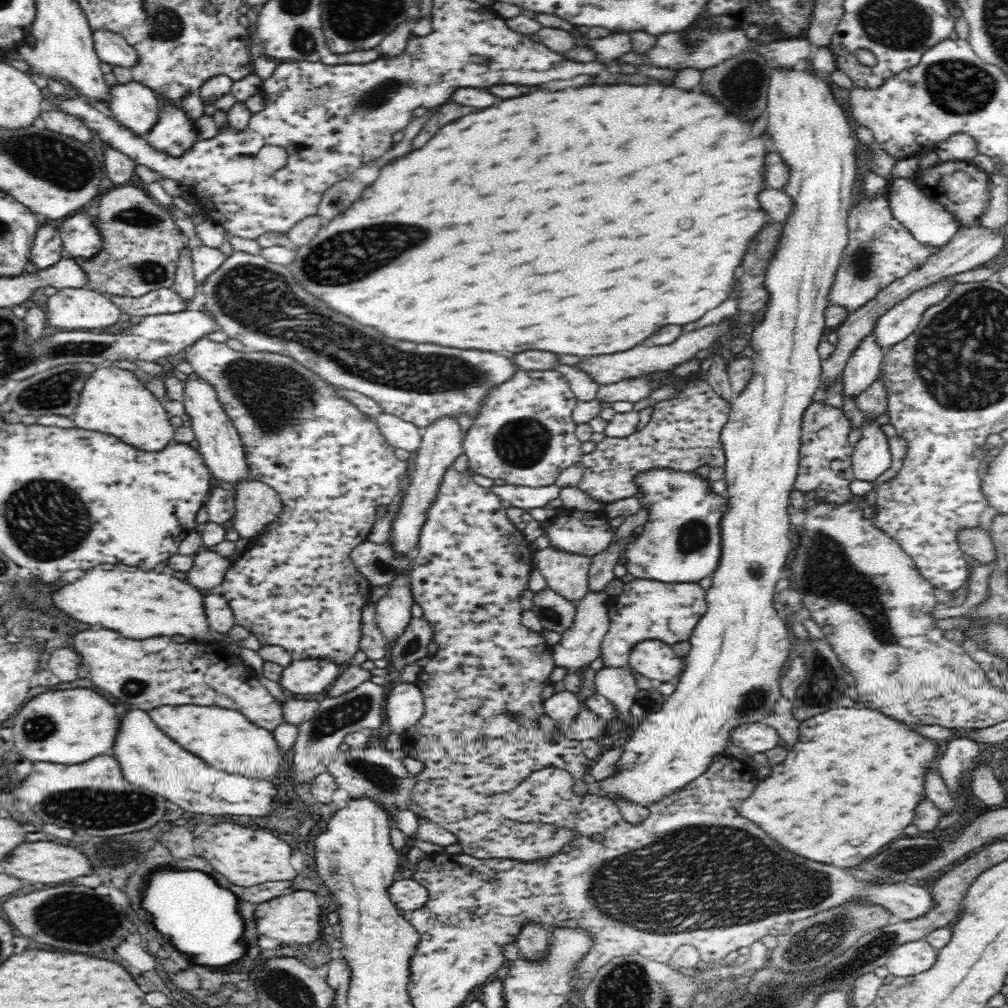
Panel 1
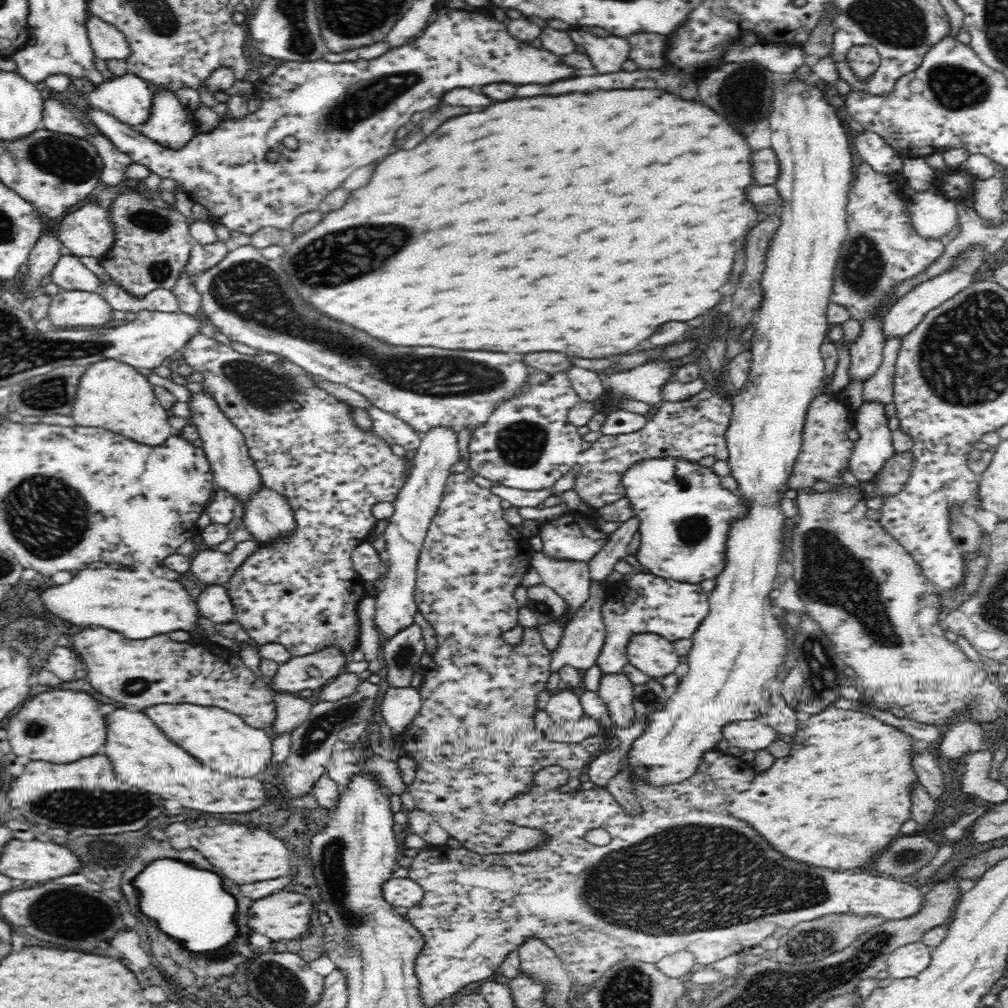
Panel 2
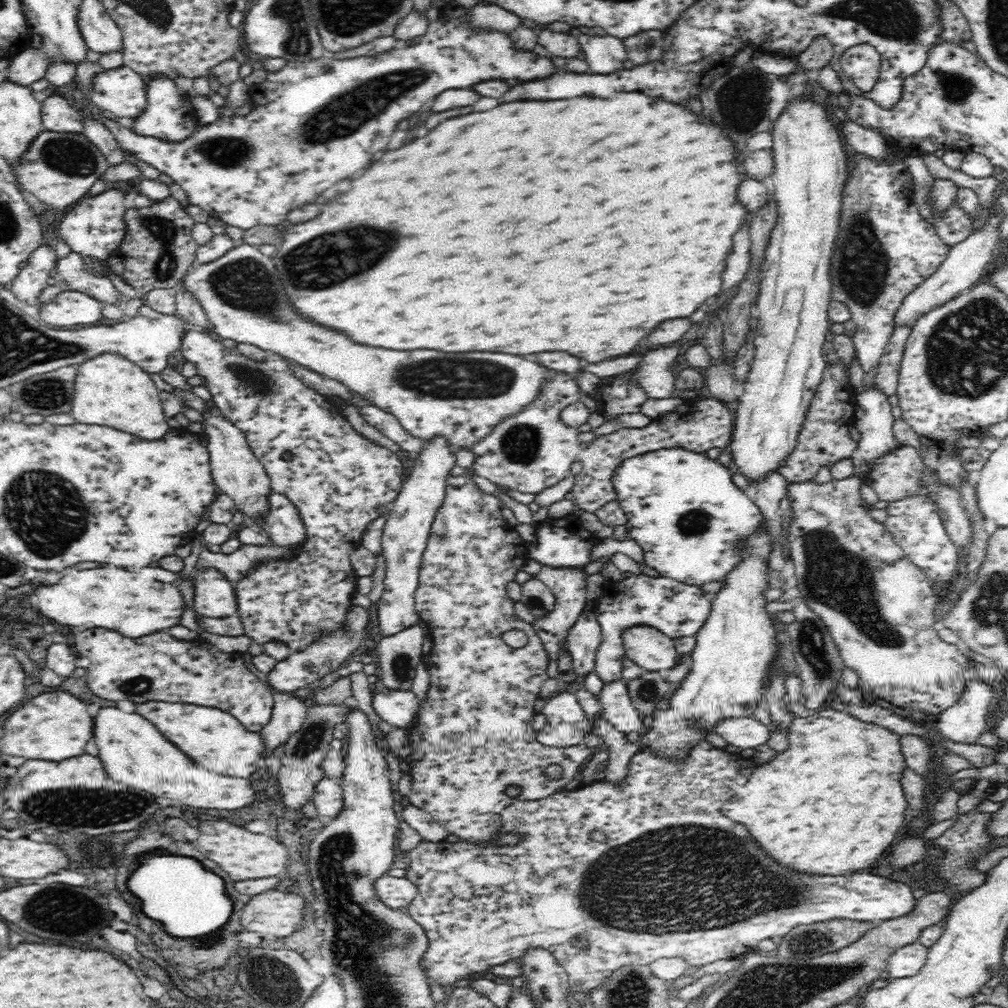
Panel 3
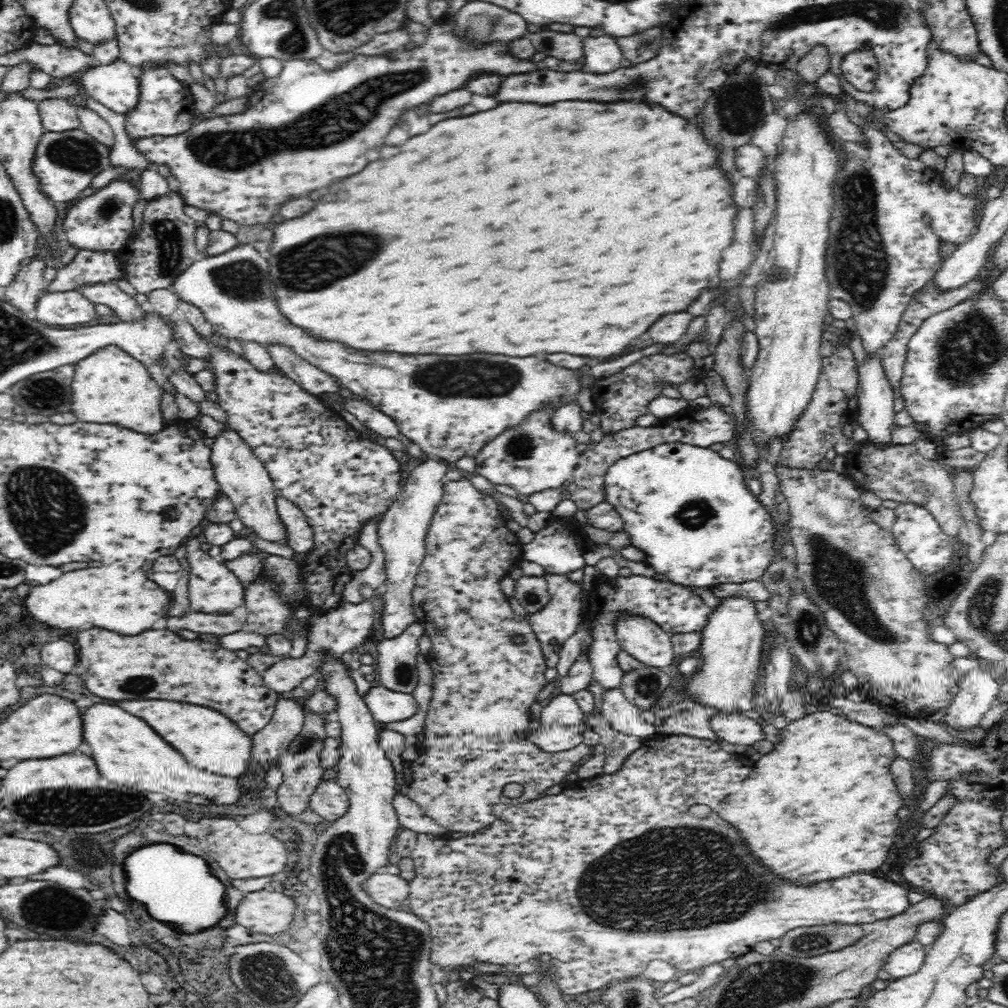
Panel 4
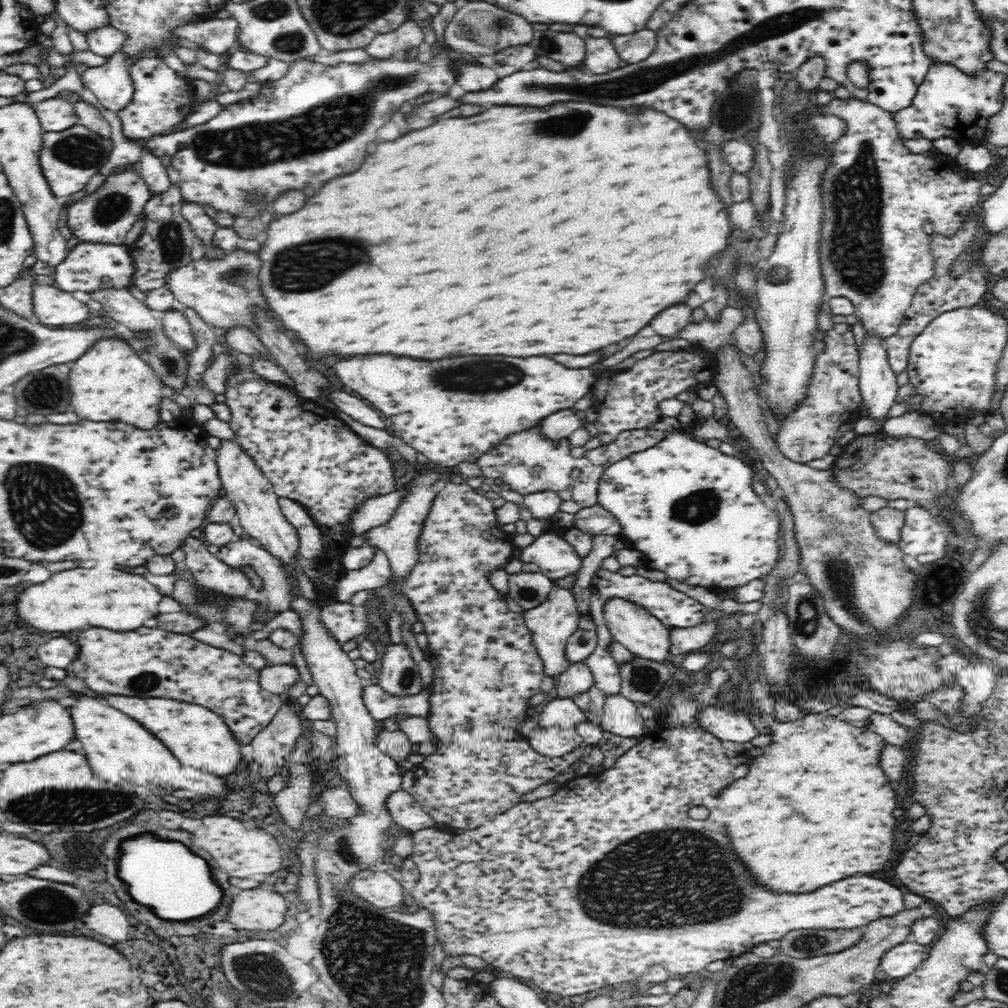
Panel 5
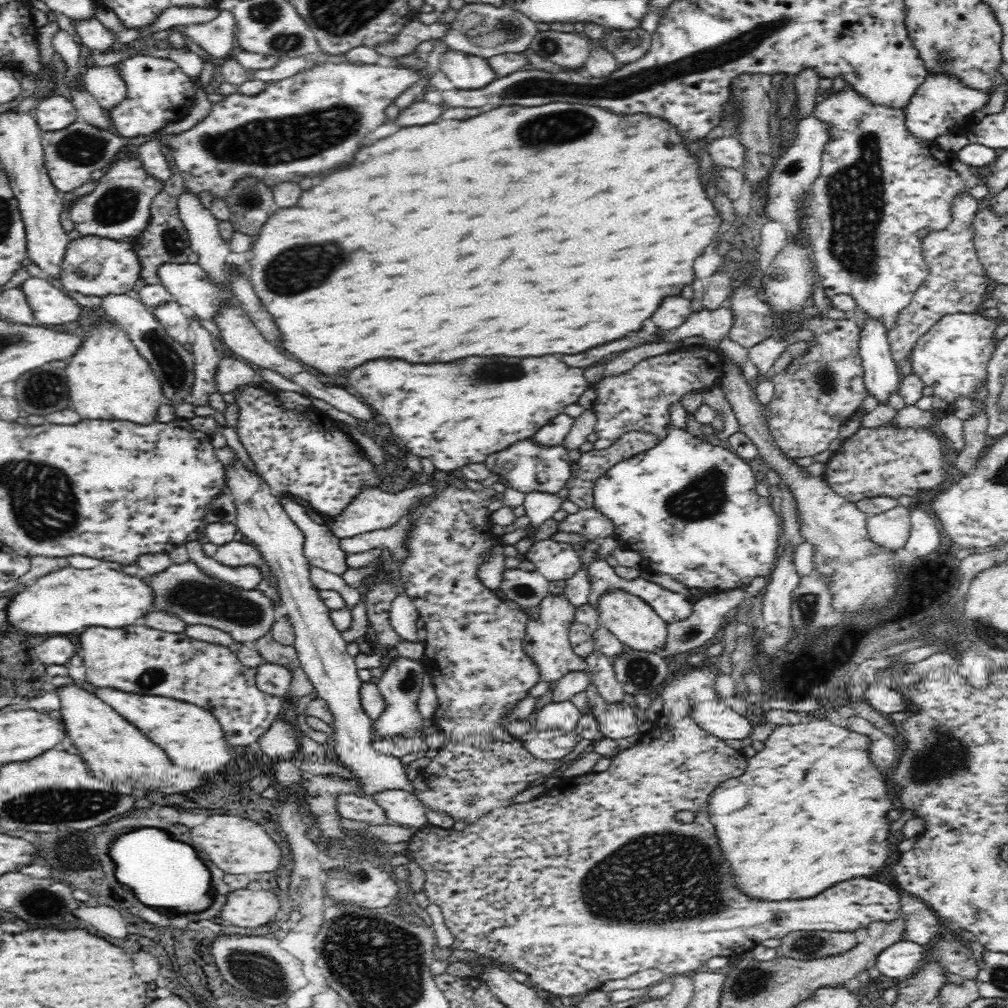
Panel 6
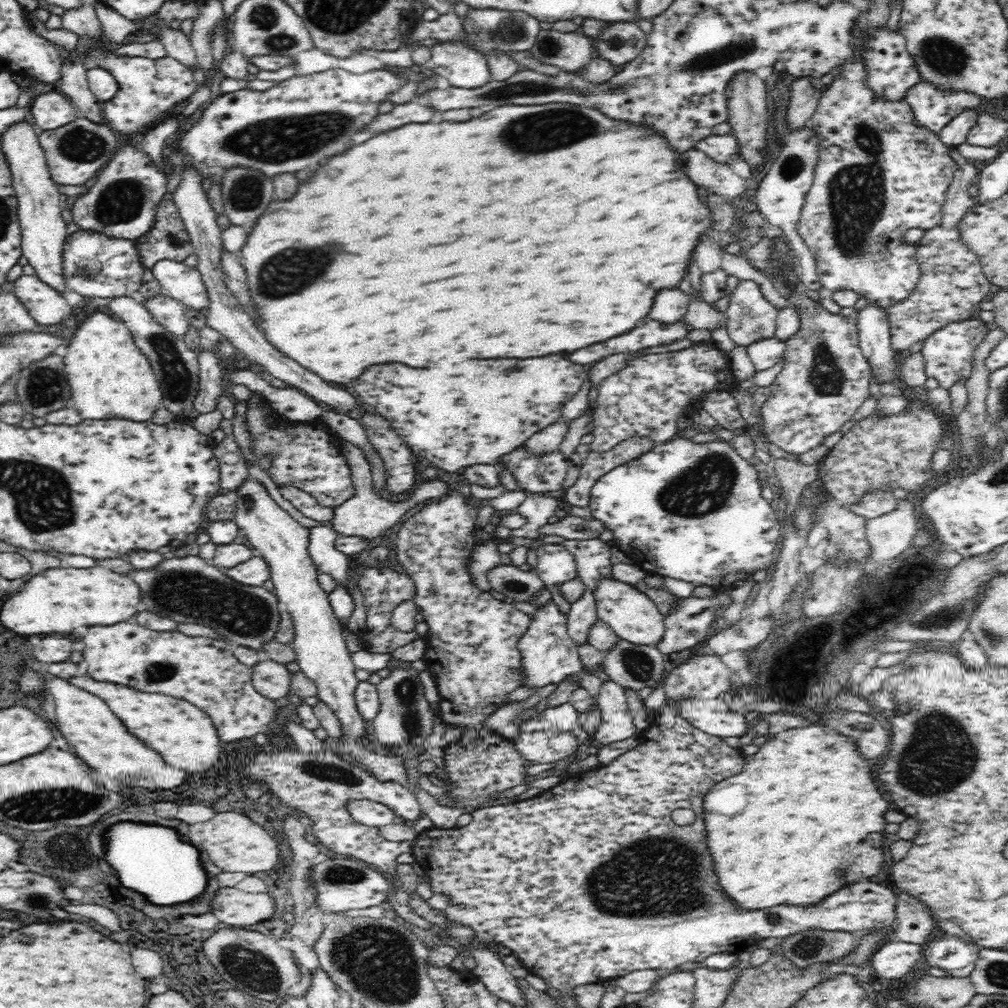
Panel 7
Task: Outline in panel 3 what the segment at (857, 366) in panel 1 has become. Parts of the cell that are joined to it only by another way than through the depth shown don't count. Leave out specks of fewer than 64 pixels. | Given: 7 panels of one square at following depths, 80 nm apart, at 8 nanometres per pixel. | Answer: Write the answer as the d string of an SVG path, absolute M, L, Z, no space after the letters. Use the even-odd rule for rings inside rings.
M888 150L888 158L872 158L866 156L861 152L855 152L852 158L852 170L848 171L848 176L842 186L842 206L840 206L840 218L838 218L838 236L834 240L834 248L832 250L831 266L830 266L830 279L832 280L832 293L831 299L846 304L846 307L850 310L851 321L855 323L855 334L851 337L855 345L855 356L860 360L862 370L869 375L875 371L877 364L879 363L880 356L884 354L885 348L892 338L892 334L897 326L896 313L900 310L902 302L906 296L910 296L914 290L918 289L918 286L922 286L922 282L926 281L940 268L941 264L947 258L947 252L951 246L956 243L962 242L966 237L969 237L974 232L972 222L974 221L971 216L959 205L957 200L954 200L948 208L936 208L934 200L931 198L931 192L928 192L926 200L921 204L914 198L915 192L913 189L914 179L912 173L909 171L908 165L901 158L897 158L896 153ZM888 159L892 159L892 162L887 162ZM925 212L931 212L929 219L925 218Z

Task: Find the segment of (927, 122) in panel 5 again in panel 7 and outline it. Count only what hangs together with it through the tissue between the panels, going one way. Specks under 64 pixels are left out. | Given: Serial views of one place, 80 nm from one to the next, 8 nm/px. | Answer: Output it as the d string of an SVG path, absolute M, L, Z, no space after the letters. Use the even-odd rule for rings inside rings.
M926 81L910 86L904 100L912 107L915 122L936 133L966 108L982 104L972 93L940 91Z

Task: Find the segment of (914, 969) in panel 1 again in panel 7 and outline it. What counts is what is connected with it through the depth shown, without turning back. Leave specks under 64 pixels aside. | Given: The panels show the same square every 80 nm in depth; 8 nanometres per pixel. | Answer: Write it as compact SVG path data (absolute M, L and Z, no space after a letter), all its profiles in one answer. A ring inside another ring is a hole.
M890 941L874 952L870 958L870 966L879 978L900 979L910 974L922 955L922 945Z

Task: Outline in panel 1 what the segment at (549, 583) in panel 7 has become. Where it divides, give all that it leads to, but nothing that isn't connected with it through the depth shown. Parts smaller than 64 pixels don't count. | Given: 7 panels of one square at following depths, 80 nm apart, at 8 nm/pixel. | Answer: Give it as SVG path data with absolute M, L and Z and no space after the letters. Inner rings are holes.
M564 507L561 515L549 521L543 532L550 549L593 557L613 542L615 530L606 519L598 518L592 512Z

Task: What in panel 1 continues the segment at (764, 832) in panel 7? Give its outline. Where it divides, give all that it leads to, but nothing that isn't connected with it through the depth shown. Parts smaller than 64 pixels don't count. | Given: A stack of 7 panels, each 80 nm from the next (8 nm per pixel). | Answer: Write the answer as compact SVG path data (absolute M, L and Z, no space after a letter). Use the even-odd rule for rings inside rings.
M864 705L830 709L818 716L799 721L800 738L786 759L772 767L772 773L759 780L746 800L740 800L740 815L758 824L770 838L778 840L786 850L814 862L838 868L860 866L882 846L903 836L906 826L913 824L915 811L924 792L925 771L933 765L938 741L916 733L902 721L886 718Z

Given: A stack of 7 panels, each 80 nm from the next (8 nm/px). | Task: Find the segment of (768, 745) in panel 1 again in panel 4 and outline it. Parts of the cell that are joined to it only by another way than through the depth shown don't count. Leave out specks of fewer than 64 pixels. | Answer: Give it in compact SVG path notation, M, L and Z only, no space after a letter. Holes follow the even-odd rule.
M717 711L710 716L710 727L720 739L736 744L741 751L750 748L754 742L764 739L762 727L754 714L732 713Z

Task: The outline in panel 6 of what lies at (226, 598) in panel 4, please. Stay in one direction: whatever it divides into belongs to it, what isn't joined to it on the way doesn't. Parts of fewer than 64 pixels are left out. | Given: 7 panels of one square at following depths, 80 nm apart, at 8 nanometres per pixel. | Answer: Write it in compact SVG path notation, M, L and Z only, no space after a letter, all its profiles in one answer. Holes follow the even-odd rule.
M200 542L186 543L189 558L199 564L199 567L210 576L233 584L236 588L244 590L254 590L259 587L259 584L265 579L259 566L246 564L246 566L224 566L216 561L215 557L208 557L202 549Z

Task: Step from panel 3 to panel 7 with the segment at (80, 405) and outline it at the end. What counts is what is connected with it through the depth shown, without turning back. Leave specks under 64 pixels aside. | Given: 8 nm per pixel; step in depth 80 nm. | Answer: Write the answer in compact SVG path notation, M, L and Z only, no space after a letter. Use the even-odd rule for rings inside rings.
M94 312L80 324L80 328L70 336L66 344L66 355L63 361L66 378L72 390L73 406L84 421L100 419L150 421L150 418L163 404L161 388L149 358L136 346L130 331L122 320L114 320L114 316L108 313Z

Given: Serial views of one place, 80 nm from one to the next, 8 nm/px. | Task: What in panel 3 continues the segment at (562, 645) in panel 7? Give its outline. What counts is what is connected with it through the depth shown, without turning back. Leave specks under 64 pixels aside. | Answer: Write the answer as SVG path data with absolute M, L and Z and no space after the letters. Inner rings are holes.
M542 567L536 576L552 591L554 595L554 608L532 622L536 634L542 641L542 646L549 654L548 662L557 661L559 652L565 646L569 630L584 612L586 606L586 572L582 568L552 568Z

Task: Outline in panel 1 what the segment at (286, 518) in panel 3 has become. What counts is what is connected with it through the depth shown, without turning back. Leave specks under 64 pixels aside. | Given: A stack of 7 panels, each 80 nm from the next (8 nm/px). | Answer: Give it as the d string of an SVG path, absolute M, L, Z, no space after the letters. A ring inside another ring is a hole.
M256 479L242 481L236 488L234 528L242 539L256 540L283 513L280 495Z

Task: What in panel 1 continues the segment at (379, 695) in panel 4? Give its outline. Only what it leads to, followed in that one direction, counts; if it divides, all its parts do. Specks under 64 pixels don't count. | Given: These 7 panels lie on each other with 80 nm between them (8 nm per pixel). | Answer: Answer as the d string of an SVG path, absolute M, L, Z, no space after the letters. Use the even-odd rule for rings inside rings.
M401 683L389 690L384 706L386 722L392 732L408 730L422 718L424 699L416 683Z

